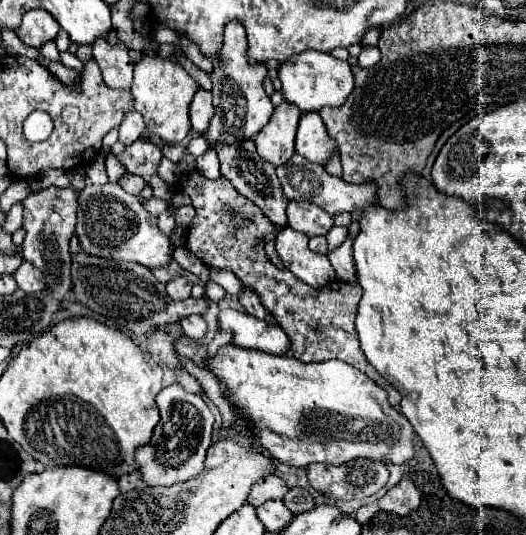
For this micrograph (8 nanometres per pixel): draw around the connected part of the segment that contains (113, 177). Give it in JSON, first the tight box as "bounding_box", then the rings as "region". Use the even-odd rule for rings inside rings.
{"bounding_box":[106,153,128,183],"region":[[[110,153],[106,157],[106,172],[110,183],[118,183],[122,177],[128,175],[128,169],[118,161],[118,157],[114,153]]]}

